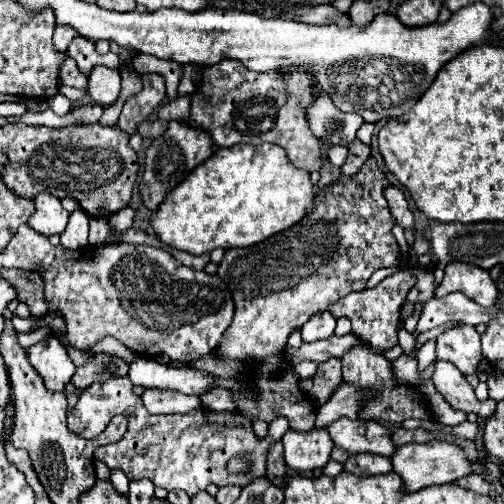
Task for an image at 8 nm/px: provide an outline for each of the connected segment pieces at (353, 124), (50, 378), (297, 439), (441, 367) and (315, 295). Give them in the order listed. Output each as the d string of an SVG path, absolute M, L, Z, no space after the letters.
M314 82L314 96L316 96L316 102L308 110L308 120L316 138L320 138L322 146L326 142L350 146L356 140L358 128L364 124L362 116L338 112L332 100L316 90L316 82Z
M48 338L46 342L34 344L28 348L30 364L38 370L38 374L44 378L44 384L48 390L64 390L64 386L70 382L76 366L72 364L70 356L66 354L64 346L58 338Z
M314 428L308 432L288 430L282 438L282 444L286 464L296 472L324 468L334 448L334 442L324 428Z
M446 360L434 362L432 382L452 408L464 410L468 414L474 412L482 418L488 418L496 408L496 400L492 400L492 398L478 402L478 398L474 396L474 388L466 382L462 372L458 372L458 368Z
M370 158L360 172L354 176L342 176L334 188L316 196L314 210L302 218L302 222L292 228L278 232L274 238L268 238L256 246L228 250L224 260L218 266L218 276L226 280L234 298L234 318L228 330L224 332L216 356L232 360L264 360L274 354L282 354L286 340L292 330L306 324L316 312L328 310L330 304L366 288L368 278L378 268L398 268L400 266L400 246L392 236L394 218L388 210L382 190L388 186L386 174L378 168L376 160Z

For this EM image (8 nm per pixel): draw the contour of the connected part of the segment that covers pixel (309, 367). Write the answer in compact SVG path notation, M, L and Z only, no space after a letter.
M304 362L304 364L294 366L294 372L296 372L298 380L306 380L306 378L312 378L312 376L314 376L316 366L318 366L318 364L314 364L314 362Z

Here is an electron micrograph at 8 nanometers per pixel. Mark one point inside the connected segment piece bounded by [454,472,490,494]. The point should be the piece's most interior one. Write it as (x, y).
(475, 482)

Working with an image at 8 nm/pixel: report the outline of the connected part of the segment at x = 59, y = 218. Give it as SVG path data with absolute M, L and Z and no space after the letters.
M38 194L34 198L36 204L36 214L28 220L28 226L34 228L36 232L44 234L44 236L54 236L54 234L62 234L68 226L70 220L70 212L66 212L60 204L60 200L56 196L50 194Z

